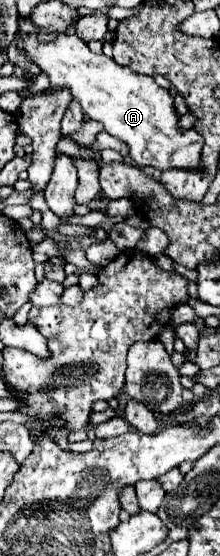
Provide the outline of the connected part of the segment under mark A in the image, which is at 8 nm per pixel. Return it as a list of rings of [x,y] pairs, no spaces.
[[[30,18],[20,20],[18,36],[26,36],[26,40],[20,40],[20,48],[32,58],[34,64],[40,66],[42,72],[48,74],[52,90],[68,86],[72,98],[80,102],[82,112],[92,120],[102,122],[110,136],[122,140],[128,146],[130,158],[140,168],[152,166],[158,170],[204,170],[200,160],[202,136],[194,128],[180,128],[174,98],[168,90],[158,88],[152,76],[118,66],[104,54],[94,54],[78,36],[60,34],[54,42],[40,44],[38,30]]]

